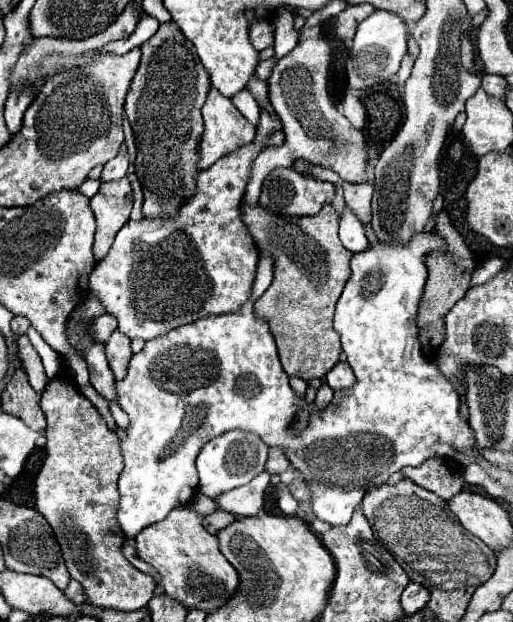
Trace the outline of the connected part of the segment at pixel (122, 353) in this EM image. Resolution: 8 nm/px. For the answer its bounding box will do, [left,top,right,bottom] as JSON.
[105,330,133,378]

